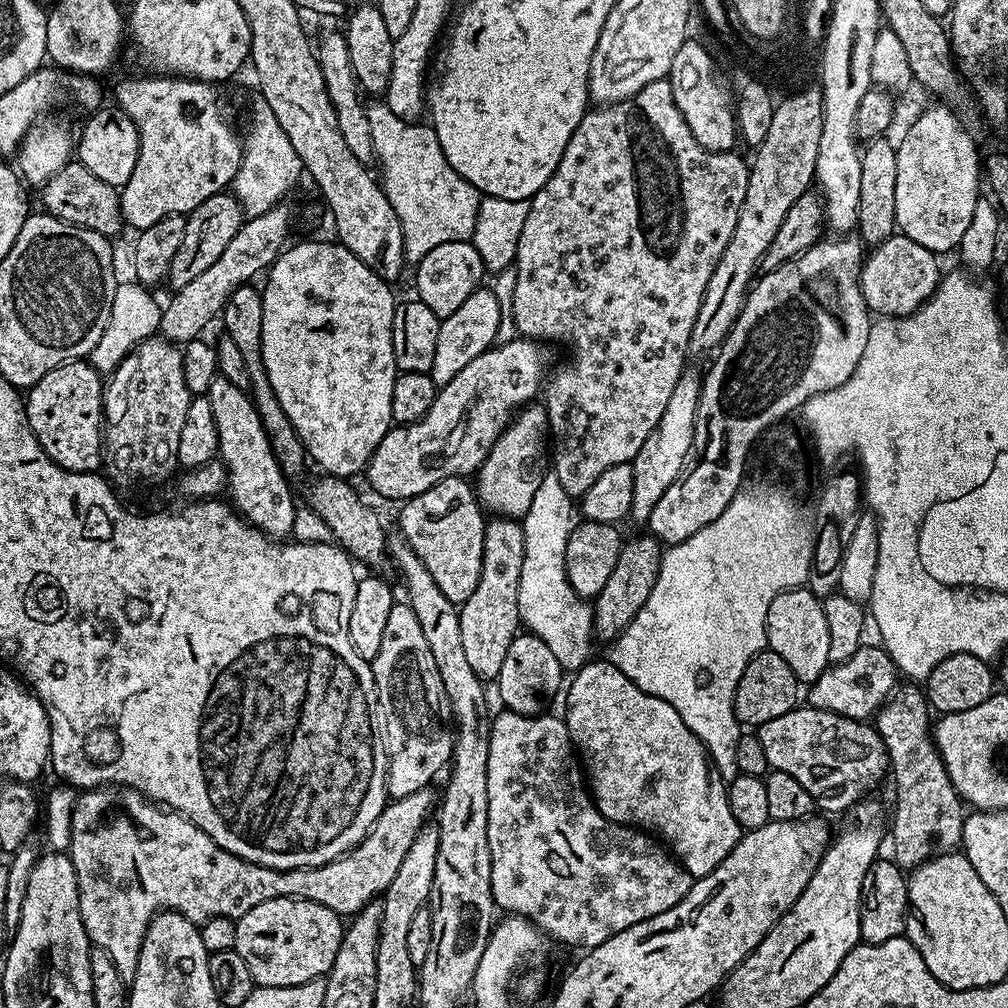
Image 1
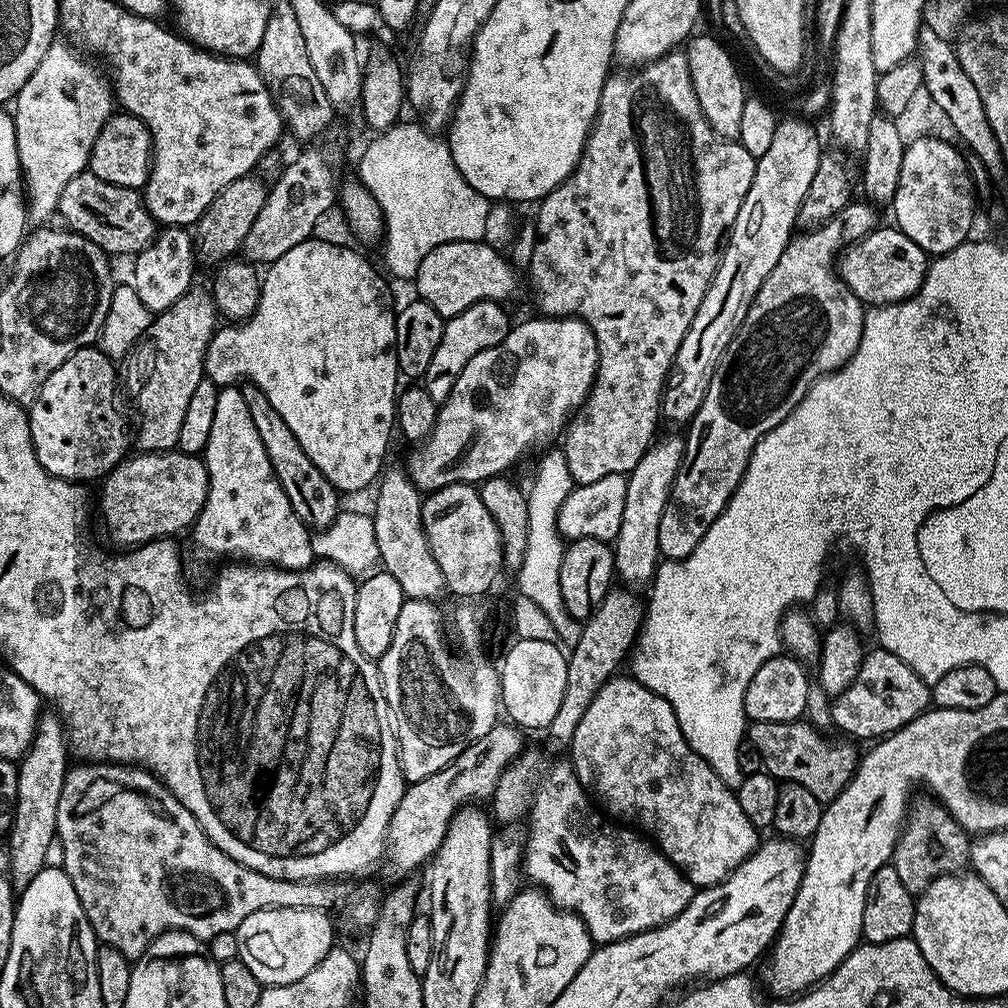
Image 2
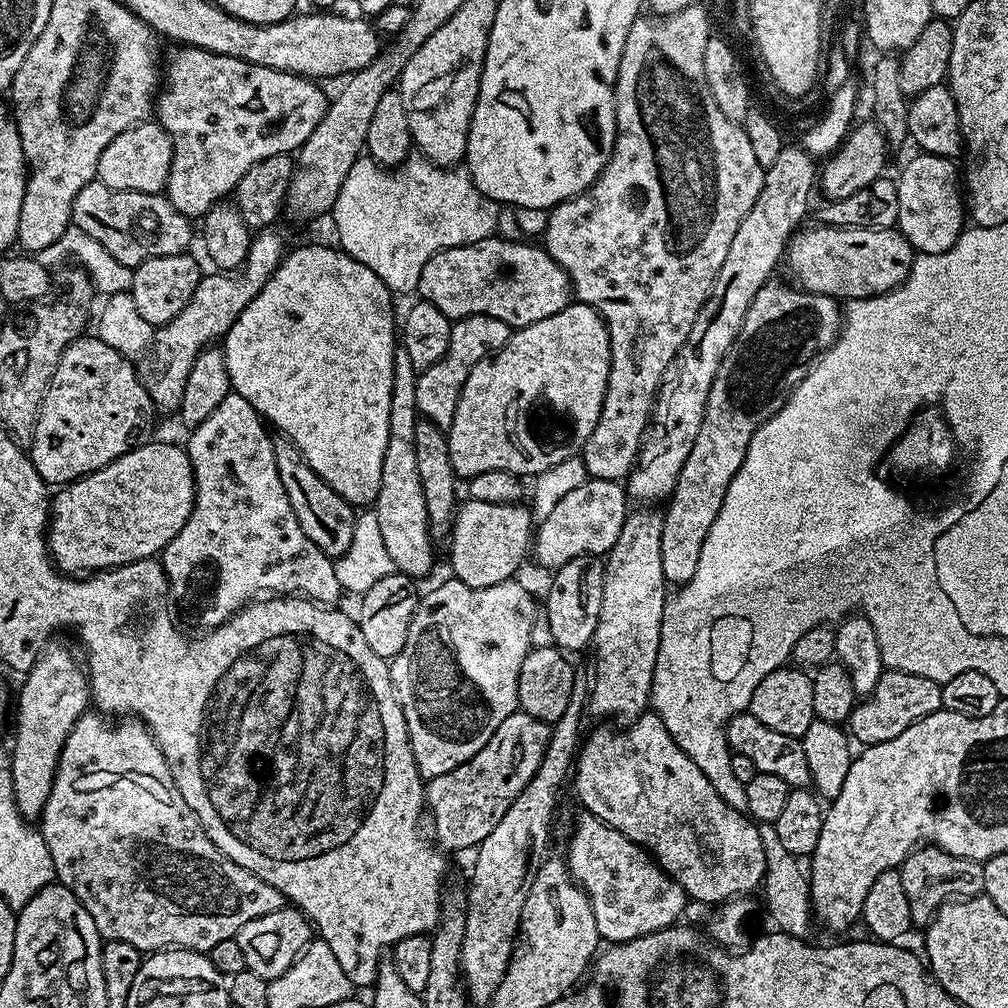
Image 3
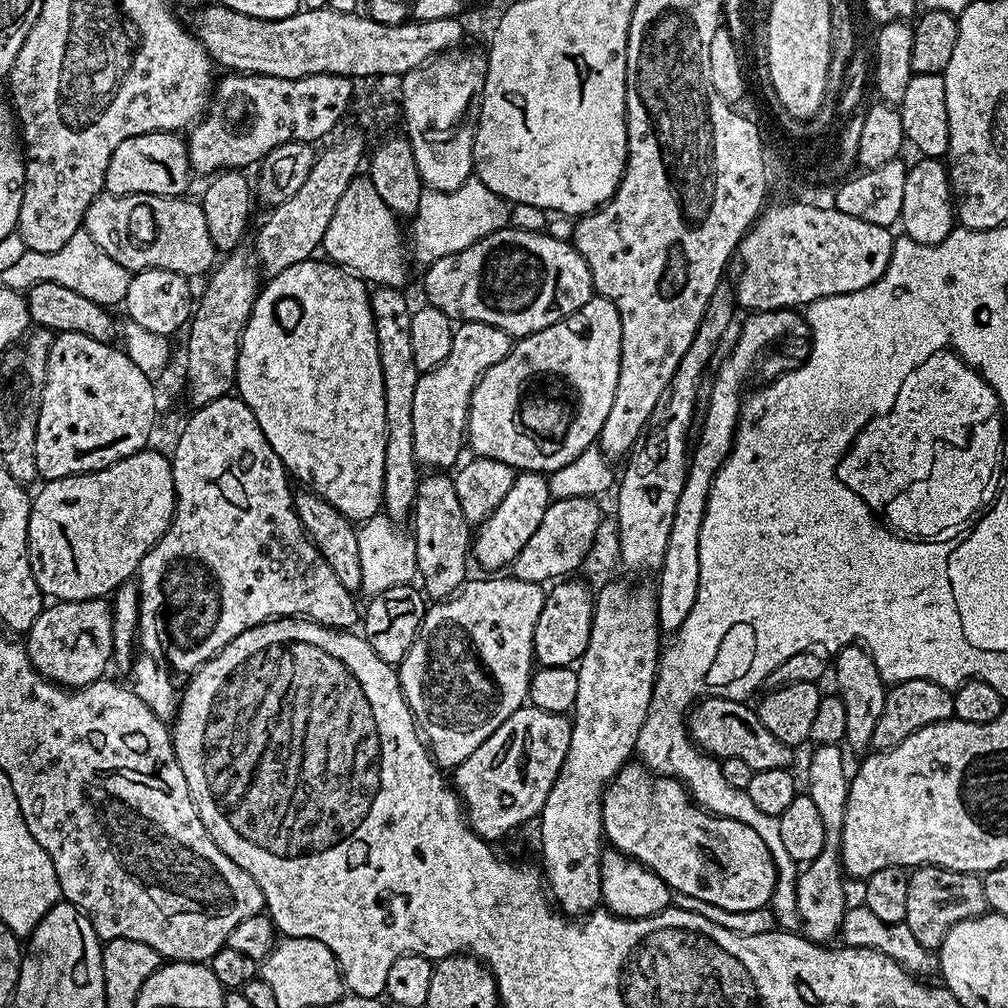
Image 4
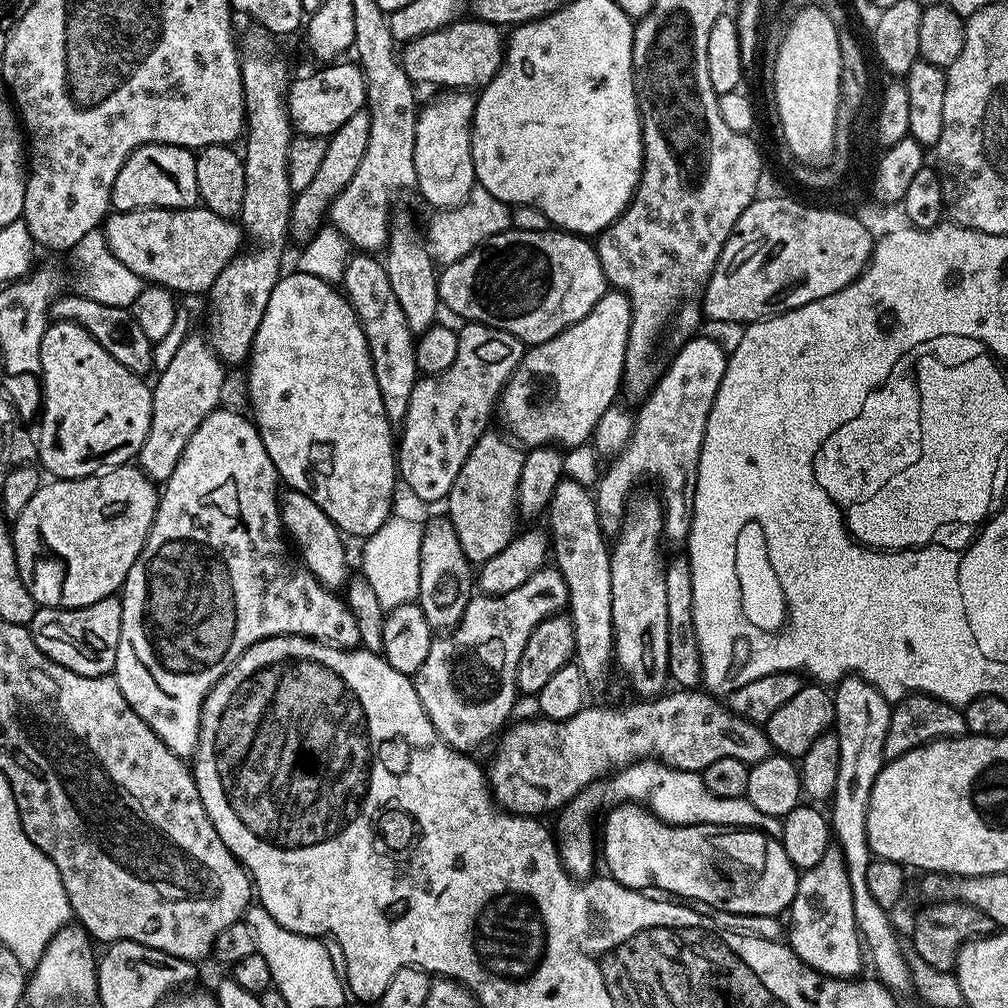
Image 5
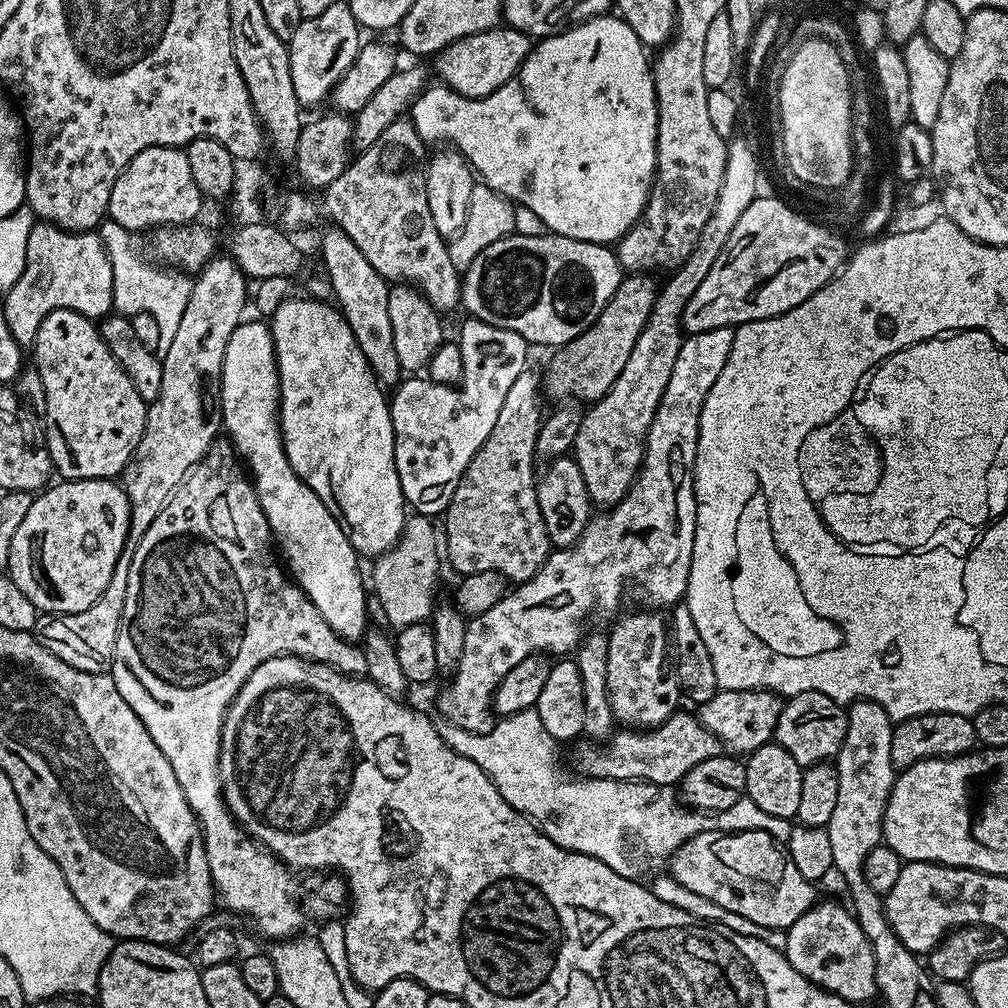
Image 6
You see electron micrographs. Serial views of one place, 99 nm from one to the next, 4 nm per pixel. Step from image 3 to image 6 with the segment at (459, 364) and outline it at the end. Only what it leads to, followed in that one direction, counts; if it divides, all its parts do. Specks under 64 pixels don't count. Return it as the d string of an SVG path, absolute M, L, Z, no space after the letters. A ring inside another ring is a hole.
M471 318L460 328L462 378L458 386L439 384L427 378L404 378L390 396L394 426L394 458L407 507L429 518L448 511L450 498L474 454L490 438L502 401L510 386L529 367L530 346L522 334L502 330Z

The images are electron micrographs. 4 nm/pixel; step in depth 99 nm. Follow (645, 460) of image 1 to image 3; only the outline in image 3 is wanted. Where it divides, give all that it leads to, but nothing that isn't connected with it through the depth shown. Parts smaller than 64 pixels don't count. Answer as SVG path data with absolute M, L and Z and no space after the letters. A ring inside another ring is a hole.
M640 506L637 510L629 511L627 518L624 519L622 531L618 533L618 542L614 542L612 549L603 557L604 561L604 581L602 582L602 610L598 614L598 626L592 635L590 645L591 651L596 651L596 665L592 668L592 684L590 680L590 691L588 692L587 711L596 716L621 716L624 722L631 722L638 716L643 716L650 704L652 695L652 679L654 678L654 662L658 658L658 646L662 638L662 618L664 617L664 606L670 595L666 587L666 581L662 574L662 522L663 515L659 511L655 512L655 507Z

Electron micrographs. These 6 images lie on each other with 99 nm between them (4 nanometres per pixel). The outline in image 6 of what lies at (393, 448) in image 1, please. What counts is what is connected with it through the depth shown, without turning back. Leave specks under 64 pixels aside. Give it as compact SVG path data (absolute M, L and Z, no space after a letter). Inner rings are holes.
M648 274L625 275L596 321L578 338L549 355L548 365L542 368L542 388L553 396L553 401L595 402L614 386L614 378L622 374L622 366L626 366L630 350L634 350L634 342L638 342L638 334L642 334L646 318L652 313L658 291L658 284L652 280Z

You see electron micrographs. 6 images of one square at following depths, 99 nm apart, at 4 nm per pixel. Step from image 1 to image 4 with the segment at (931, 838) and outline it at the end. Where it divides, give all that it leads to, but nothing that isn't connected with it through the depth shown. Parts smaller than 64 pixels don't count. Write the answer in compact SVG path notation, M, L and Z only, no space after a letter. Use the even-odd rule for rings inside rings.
M921 866L908 877L904 924L910 928L915 941L921 946L940 949L950 926L982 916L987 911L989 906L984 882L977 873Z

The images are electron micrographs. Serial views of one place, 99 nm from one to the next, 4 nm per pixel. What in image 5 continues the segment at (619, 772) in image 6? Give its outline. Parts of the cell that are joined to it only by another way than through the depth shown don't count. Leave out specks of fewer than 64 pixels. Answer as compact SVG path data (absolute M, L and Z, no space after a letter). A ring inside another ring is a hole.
M704 690L670 692L640 702L644 704L630 704L626 708L586 706L581 712L574 714L574 718L524 718L516 722L516 725L513 723L499 737L500 745L492 756L492 765L487 765L486 768L493 800L503 811L512 812L516 816L540 818L543 817L543 812L555 813L563 809L581 790L603 781L604 775L607 777L613 770L627 768L629 764L637 764L640 760L655 758L661 764L669 764L680 772L703 773L704 768L718 762L718 758L738 758L751 766L773 755L774 749L768 741L767 731L761 725L731 712L727 703L720 701L719 704L715 695Z

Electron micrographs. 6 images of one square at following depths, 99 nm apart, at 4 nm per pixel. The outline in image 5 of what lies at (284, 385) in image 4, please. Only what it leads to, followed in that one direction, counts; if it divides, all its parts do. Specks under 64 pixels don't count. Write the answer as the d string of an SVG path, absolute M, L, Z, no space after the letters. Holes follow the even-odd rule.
M289 271L281 275L274 286L274 294L270 294L270 302L266 302L266 314L262 314L262 326L254 334L252 354L248 368L248 400L252 403L251 419L262 438L262 446L266 446L266 454L270 454L270 462L274 462L276 472L281 481L291 491L301 492L310 497L323 510L345 537L360 536L367 538L393 515L392 495L398 488L398 452L394 447L394 425L386 418L386 406L382 406L382 393L378 390L378 381L374 379L374 366L370 362L370 350L366 342L366 334L362 334L362 326L356 317L356 311L350 306L347 296L336 284L328 284L322 278L314 278L314 274Z

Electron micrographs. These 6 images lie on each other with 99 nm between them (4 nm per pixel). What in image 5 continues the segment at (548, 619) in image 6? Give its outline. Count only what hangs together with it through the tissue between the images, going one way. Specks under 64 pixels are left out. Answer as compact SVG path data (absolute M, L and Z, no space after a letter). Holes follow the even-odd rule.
M696 336L693 340L688 340L680 349L676 352L676 357L672 360L672 365L663 369L662 375L659 380L656 381L656 385L653 386L651 392L647 396L643 397L642 403L644 404L640 408L640 413L637 411L634 416L634 427L632 429L632 438L630 442L621 450L609 464L612 464L603 469L602 475L595 485L594 495L596 497L596 509L598 510L598 518L600 519L600 531L605 534L619 533L620 525L624 523L624 510L628 507L630 497L637 491L636 488L643 480L657 480L660 483L660 489L658 489L659 495L662 497L662 503L664 506L664 534L670 541L680 540L680 542L687 541L688 531L692 525L692 515L694 514L694 490L696 489L696 471L698 470L698 462L700 461L700 451L704 445L704 435L706 434L706 422L710 418L710 410L714 406L714 398L718 394L718 386L722 386L722 378L726 374L728 369L728 352L726 348L723 348L716 340L711 340L708 336ZM545 566L525 584L518 586L518 590L510 590L501 596L473 595L458 626L433 639L426 662L422 662L416 672L414 683L434 730L438 730L440 737L451 748L473 750L483 740L490 739L492 735L495 737L509 723L512 708L518 699L516 671L530 634L547 616L567 608L568 586L562 574L555 567Z

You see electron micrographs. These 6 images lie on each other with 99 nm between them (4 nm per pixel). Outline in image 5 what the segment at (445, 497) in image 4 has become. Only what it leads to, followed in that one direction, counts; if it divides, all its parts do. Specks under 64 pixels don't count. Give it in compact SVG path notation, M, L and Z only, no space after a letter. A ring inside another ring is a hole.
M447 515L434 517L429 524L423 525L423 530L418 603L430 627L443 634L456 628L462 614L466 614L466 606L474 595L474 565L466 558L462 542L458 542L458 534Z

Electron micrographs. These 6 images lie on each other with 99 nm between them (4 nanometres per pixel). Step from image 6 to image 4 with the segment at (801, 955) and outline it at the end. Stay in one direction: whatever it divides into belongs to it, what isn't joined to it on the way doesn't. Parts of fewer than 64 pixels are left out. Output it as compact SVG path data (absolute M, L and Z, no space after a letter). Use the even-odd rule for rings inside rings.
M817 745L808 762L806 780L808 795L825 827L825 841L822 852L817 858L809 861L797 875L796 893L798 910L803 935L813 943L826 944L833 941L840 931L843 916L848 907L844 890L844 871L840 863L841 830L845 822L846 802L848 801L850 776L844 766L843 750L839 745ZM805 868L805 869L804 869ZM844 879L844 880L843 880ZM832 939L833 940L830 940Z

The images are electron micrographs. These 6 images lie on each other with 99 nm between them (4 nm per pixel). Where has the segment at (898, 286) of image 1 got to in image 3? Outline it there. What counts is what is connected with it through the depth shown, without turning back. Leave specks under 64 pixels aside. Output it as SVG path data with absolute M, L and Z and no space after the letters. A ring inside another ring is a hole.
M801 227L788 241L786 249L786 264L788 260L788 272L793 276L791 279L805 292L834 296L844 302L865 300L871 296L892 291L905 280L912 269L916 251L899 229L815 227Z

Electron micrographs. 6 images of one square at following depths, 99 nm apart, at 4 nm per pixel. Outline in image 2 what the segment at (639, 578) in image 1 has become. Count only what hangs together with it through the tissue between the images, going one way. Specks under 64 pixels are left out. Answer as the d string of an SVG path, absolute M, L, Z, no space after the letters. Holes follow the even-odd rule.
M613 586L608 589L608 593L602 598L602 602L597 606L592 615L583 621L580 637L576 644L571 645L570 655L568 656L568 669L566 670L566 694L562 694L562 702L558 705L558 715L554 717L554 722L546 730L548 744L552 748L567 749L574 738L574 730L578 730L578 722L582 722L582 714L586 714L586 706L594 702L598 690L610 679L617 675L620 663L625 663L626 657L633 649L646 611L645 605L635 596L635 591L629 590L624 586Z

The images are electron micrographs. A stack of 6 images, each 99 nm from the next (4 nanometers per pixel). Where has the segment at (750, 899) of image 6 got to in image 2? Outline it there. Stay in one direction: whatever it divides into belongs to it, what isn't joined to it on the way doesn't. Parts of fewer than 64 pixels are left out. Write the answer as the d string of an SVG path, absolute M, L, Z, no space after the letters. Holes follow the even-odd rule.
M617 674L612 676L598 690L594 702L590 702L590 706L586 706L586 714L582 714L582 722L578 722L578 730L574 730L574 738L570 745L571 752L570 763L575 769L581 786L591 793L595 803L613 821L623 822L628 826L638 826L639 831L645 837L650 838L651 843L655 844L663 852L666 859L675 868L679 868L687 880L697 889L708 888L712 884L722 882L757 848L758 839L756 840L756 836L758 836L758 829L752 825L750 818L746 818L746 814L742 814L742 806L738 806L738 798L736 797L735 791L728 788L726 782L722 782L722 778L718 778L718 774L714 774L711 766L686 742L686 738L682 734L682 726L678 726L678 718L674 714L674 706L670 706L670 702L666 702L666 698L662 698L658 694L654 694L646 686L642 686L631 675L625 674L623 676L623 674Z

